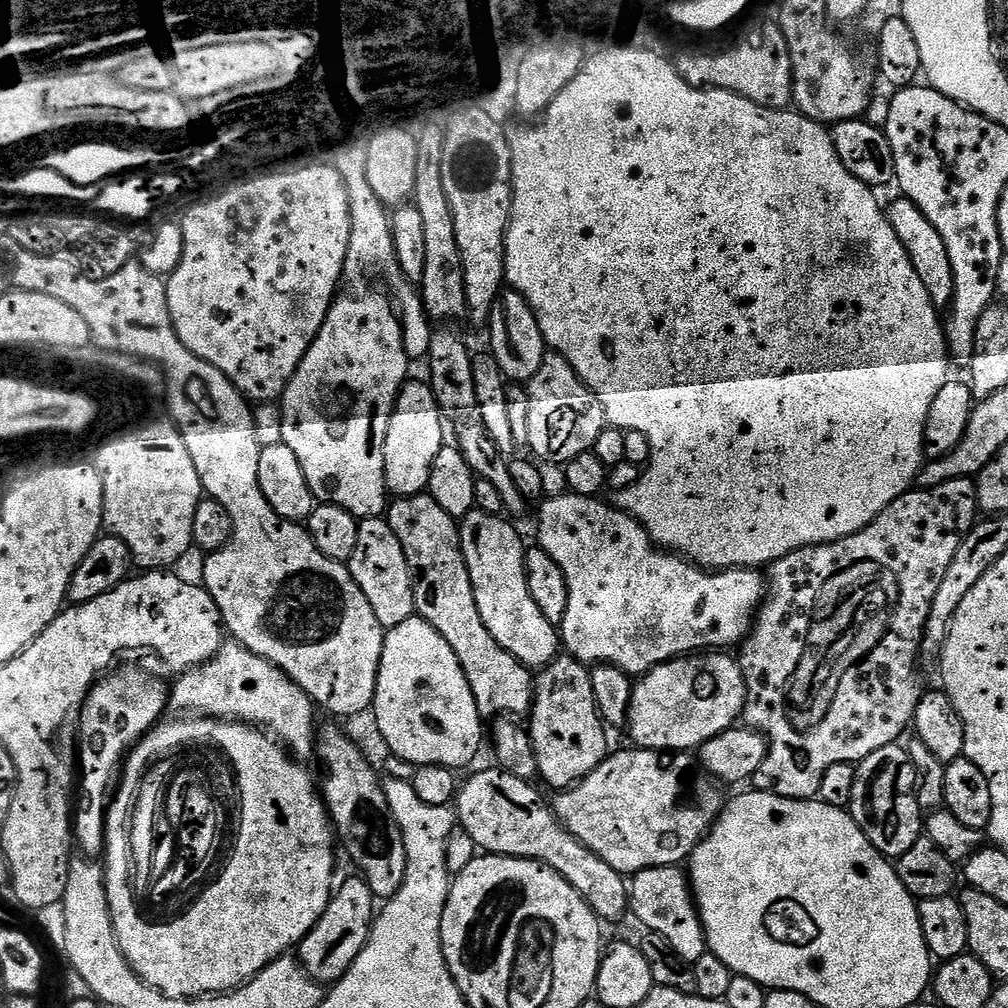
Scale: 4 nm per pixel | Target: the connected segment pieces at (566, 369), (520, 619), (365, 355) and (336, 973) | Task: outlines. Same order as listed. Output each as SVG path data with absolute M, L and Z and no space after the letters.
M545 355L538 374L534 374L534 378L527 381L526 389L530 404L527 447L532 450L531 455L537 461L545 465L548 463L563 466L570 458L578 458L578 454L595 449L598 434L602 434L606 426L604 406L581 382L564 356Z
M479 510L467 512L458 524L460 549L470 570L474 602L478 602L478 614L482 614L486 630L490 630L498 646L514 654L525 668L543 670L557 659L562 641L557 625L546 622L542 610L538 610L534 598L530 598L524 569L526 544L520 541L515 526L504 519L503 515L491 516Z
M360 292L357 296L344 296L333 300L332 308L326 314L322 322L322 330L314 338L310 350L302 358L302 362L296 368L296 373L292 375L292 381L288 384L287 390L282 397L282 441L298 457L298 463L302 466L302 474L306 474L306 482L310 482L312 495L316 497L320 504L333 504L342 510L346 510L351 516L357 518L367 518L370 516L380 516L385 511L386 501L390 493L384 481L384 447L386 446L386 430L390 426L392 411L396 405L396 395L400 393L406 381L409 379L408 364L410 358L406 354L404 345L404 328L400 325L400 318L393 301L388 300L380 292Z
M352 874L352 877L341 888L339 885L335 889L332 901L326 906L322 918L318 918L316 925L308 931L306 938L301 940L298 945L298 959L304 965L304 969L308 971L308 976L312 980L318 981L321 986L331 986L337 980L341 980L346 974L346 970L350 970L354 958L358 958L358 954L362 954L362 950L368 941L368 936L372 932L374 923L374 908L372 912L372 904L374 905L374 897L370 886L359 875Z

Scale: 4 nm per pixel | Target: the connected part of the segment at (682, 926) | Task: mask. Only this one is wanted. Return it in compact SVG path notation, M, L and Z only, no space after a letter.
M679 865L650 867L635 873L629 883L629 911L649 932L662 934L686 962L697 961L707 951L704 925L695 906L691 883Z

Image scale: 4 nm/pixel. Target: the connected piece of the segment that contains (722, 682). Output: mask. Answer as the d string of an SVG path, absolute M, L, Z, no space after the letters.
M712 650L704 654L689 654L675 660L667 660L656 668L651 668L635 681L632 701L628 711L626 732L632 735L631 743L637 748L667 750L696 750L710 738L722 734L733 727L743 717L744 703L748 701L748 687L740 669L740 661L735 655Z

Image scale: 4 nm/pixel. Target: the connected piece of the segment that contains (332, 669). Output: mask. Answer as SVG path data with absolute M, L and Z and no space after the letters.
M103 233L96 236L96 248L84 244L80 260L76 256L28 256L17 251L16 269L10 280L21 292L50 294L66 306L82 314L90 326L92 344L110 352L125 352L158 364L167 376L166 403L172 411L171 423L180 429L194 458L200 487L211 499L222 502L232 519L232 540L222 550L207 553L204 564L203 587L220 607L221 621L235 643L266 658L278 666L312 700L313 705L325 708L336 716L360 716L376 703L376 683L384 649L386 630L378 622L366 594L358 590L358 582L350 574L347 563L326 558L313 542L307 527L295 520L284 520L266 502L262 486L258 486L258 458L262 445L256 433L256 418L249 401L210 362L198 358L181 342L172 325L168 309L168 286L165 277L132 264L117 265L111 270L98 270L103 257Z

